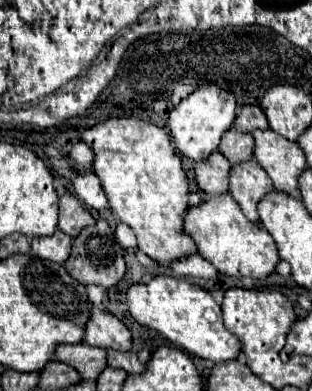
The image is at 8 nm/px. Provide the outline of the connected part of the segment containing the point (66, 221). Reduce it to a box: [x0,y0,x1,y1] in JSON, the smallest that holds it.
[58,194,96,238]

